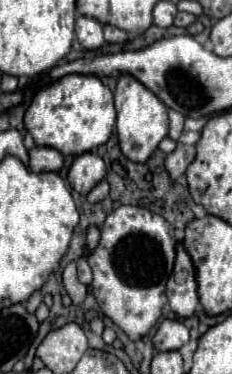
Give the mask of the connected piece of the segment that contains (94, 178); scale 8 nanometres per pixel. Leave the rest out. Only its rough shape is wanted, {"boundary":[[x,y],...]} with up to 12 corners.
{"boundary":[[83,153],[73,161],[67,181],[87,195],[105,177],[99,155]]}

